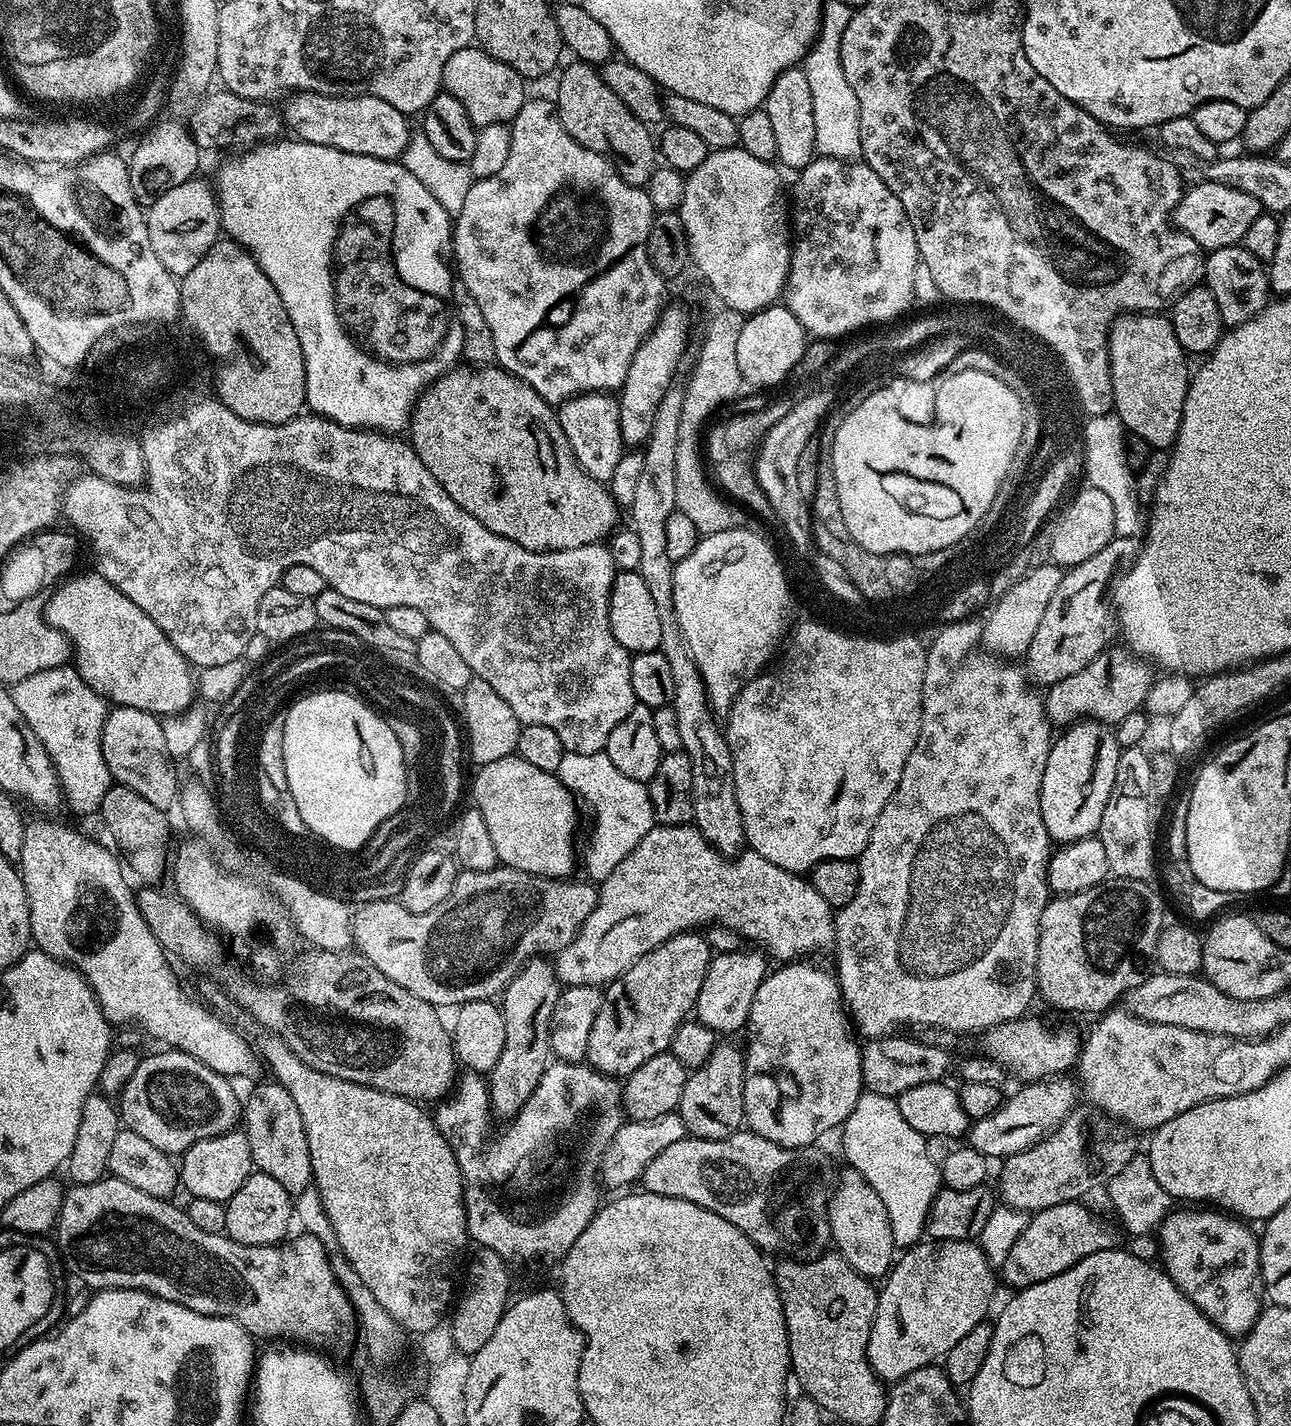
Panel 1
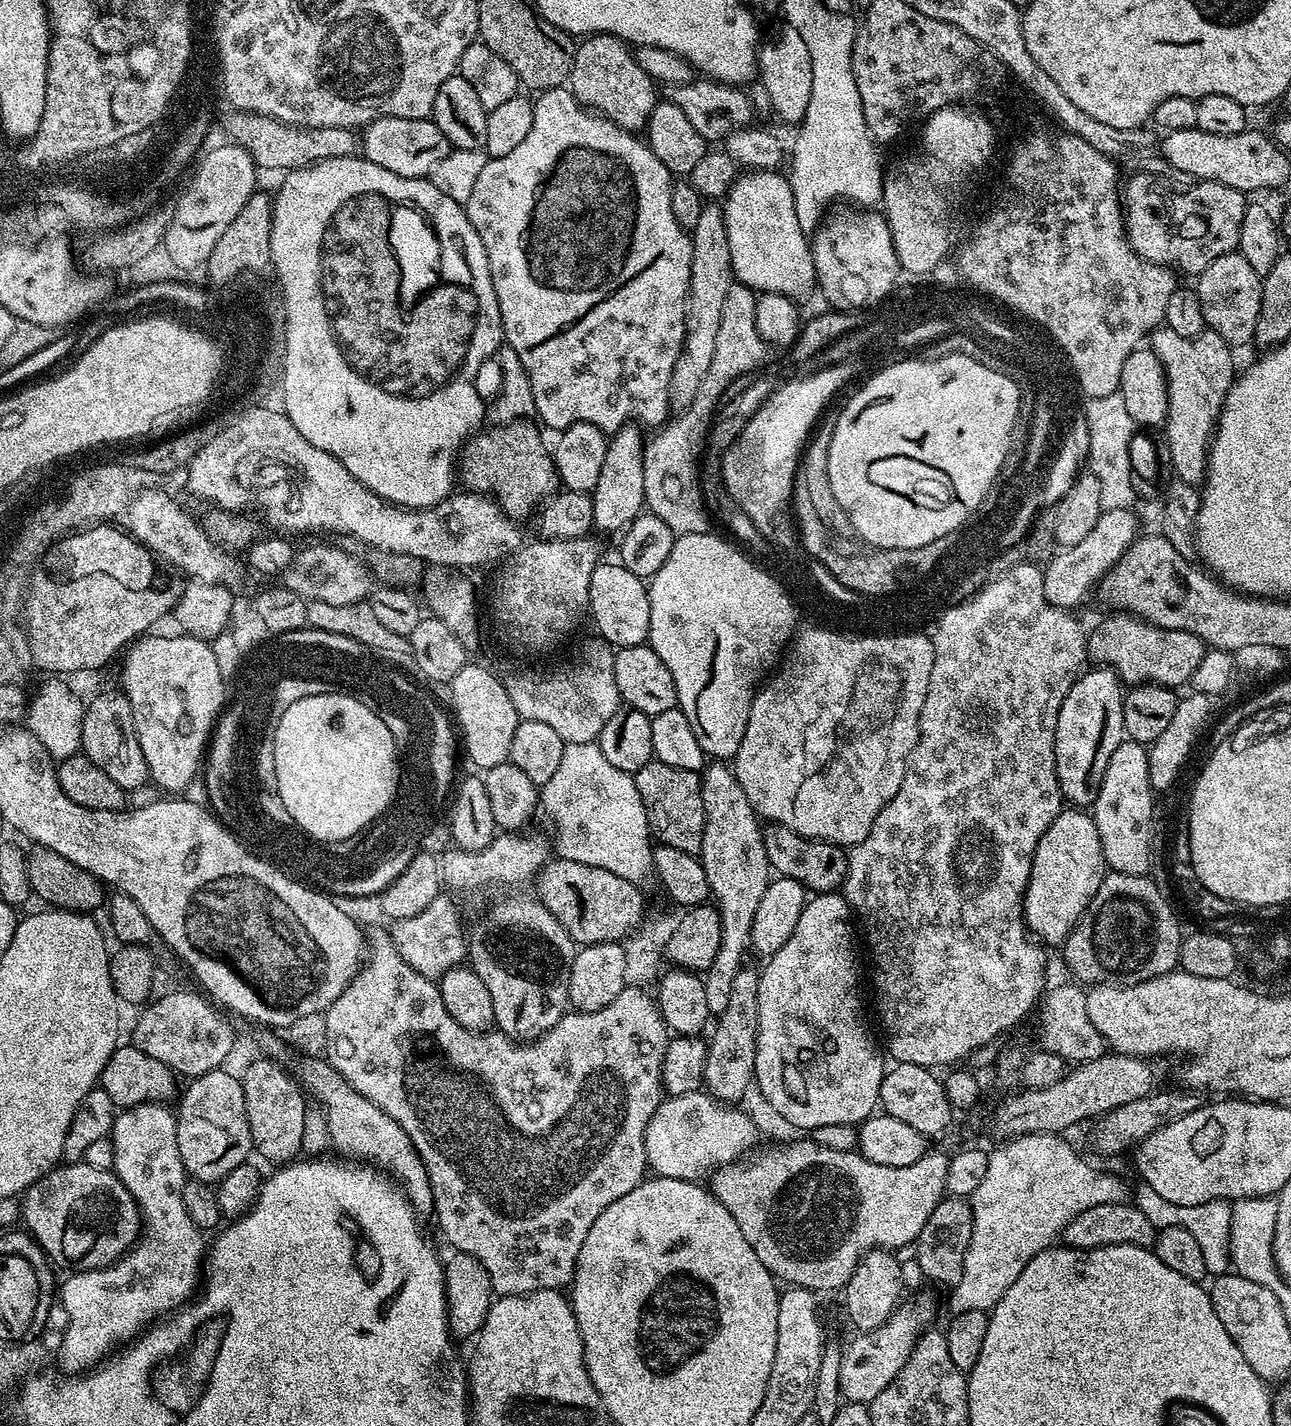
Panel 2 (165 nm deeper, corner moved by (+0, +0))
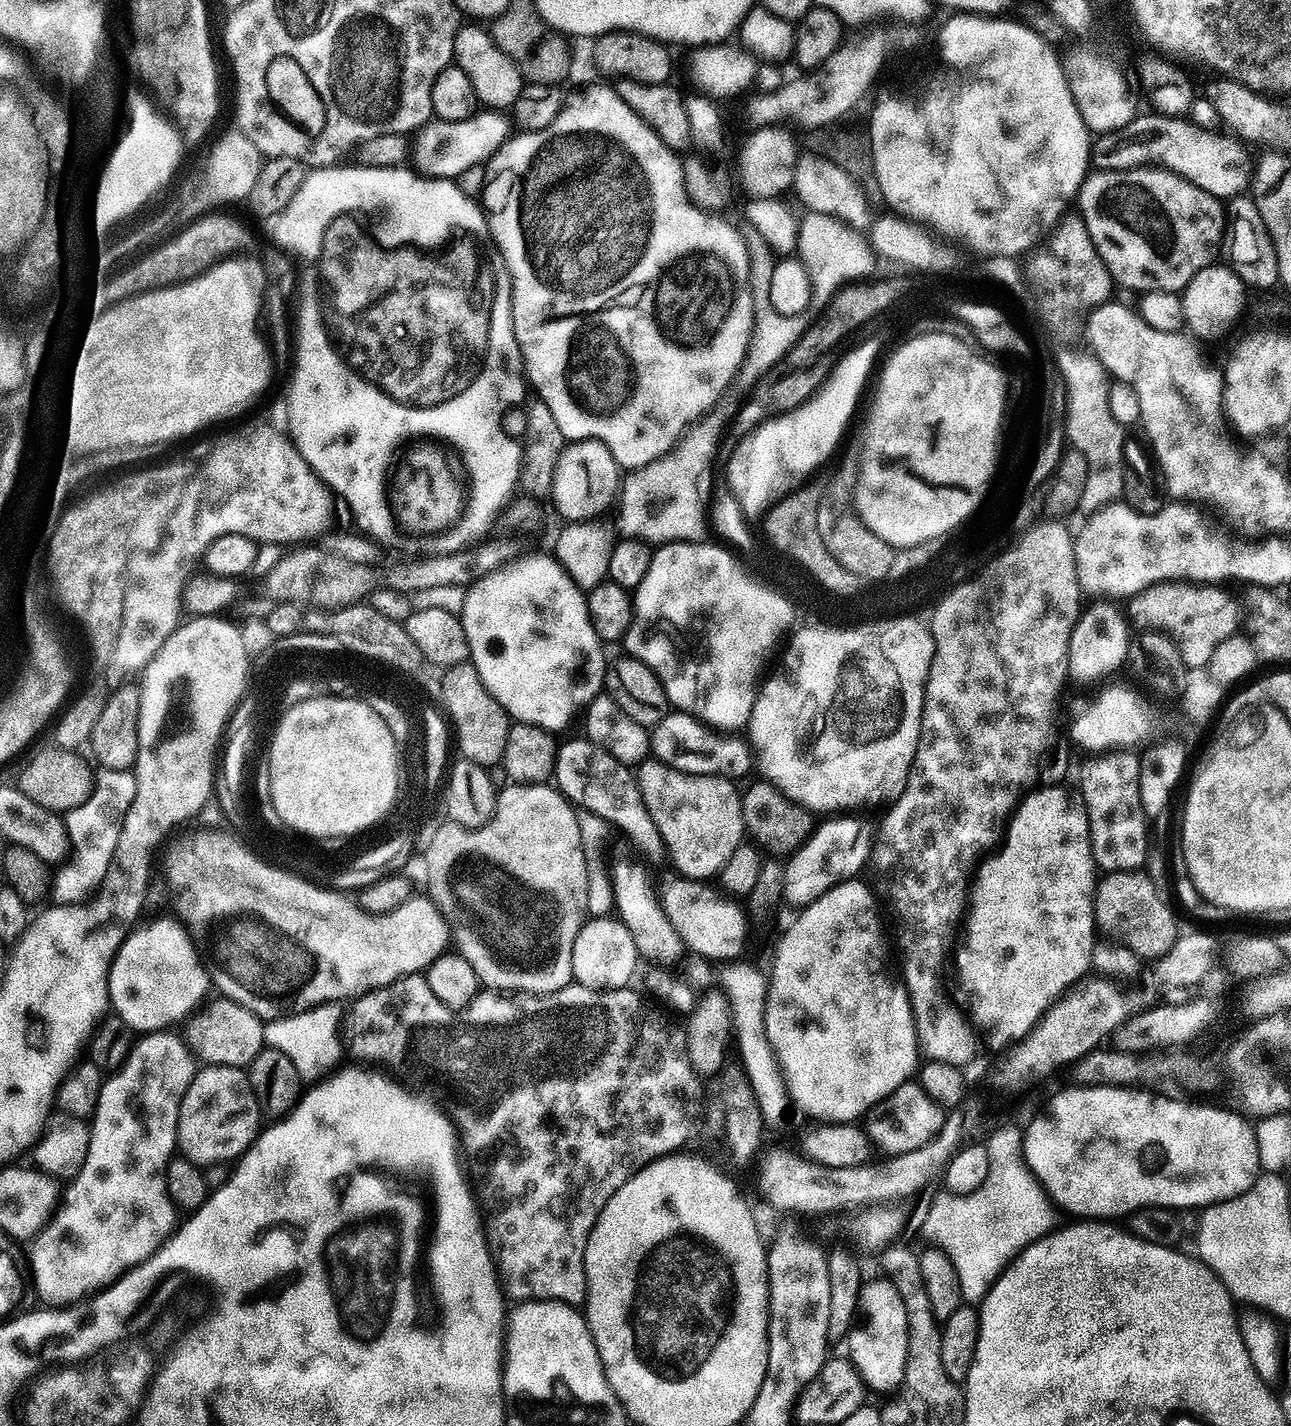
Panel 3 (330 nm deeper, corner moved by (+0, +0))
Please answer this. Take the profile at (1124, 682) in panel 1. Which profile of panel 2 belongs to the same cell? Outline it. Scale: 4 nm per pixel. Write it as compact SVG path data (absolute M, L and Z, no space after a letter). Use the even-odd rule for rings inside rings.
M1117 611L1086 636L1086 656L1093 665L1111 668L1120 678L1121 685L1159 684L1180 690L1191 681L1198 662L1202 662L1206 645L1186 630L1166 630L1147 624L1139 616Z

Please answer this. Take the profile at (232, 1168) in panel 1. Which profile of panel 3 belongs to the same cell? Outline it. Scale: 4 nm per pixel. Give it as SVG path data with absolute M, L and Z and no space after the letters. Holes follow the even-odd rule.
M209 1064L201 1067L182 1098L176 1123L181 1157L201 1166L228 1164L243 1156L262 1131L260 1104L244 1068Z

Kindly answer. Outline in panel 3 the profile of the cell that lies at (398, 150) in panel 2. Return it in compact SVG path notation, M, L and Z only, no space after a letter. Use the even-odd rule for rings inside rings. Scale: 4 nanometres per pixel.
M480 110L462 122L446 122L435 118L415 133L410 160L417 173L433 178L457 178L470 166L491 160L510 135L510 120L500 110Z

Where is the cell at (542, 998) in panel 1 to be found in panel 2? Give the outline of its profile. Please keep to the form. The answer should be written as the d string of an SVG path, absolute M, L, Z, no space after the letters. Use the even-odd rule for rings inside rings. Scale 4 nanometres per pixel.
M528 834L497 835L496 839L490 842L490 846L486 846L477 852L462 852L459 850L445 851L440 865L443 887L458 901L459 907L462 909L463 919L466 921L467 963L476 971L478 978L482 978L486 990L490 990L490 1002L494 1002L495 1027L503 1036L507 1036L508 1039L517 1042L531 1042L540 1036L545 1036L545 1034L566 1015L566 1009L569 1007L568 983L570 982L571 964L574 962L578 951L577 944L570 938L570 934L564 929L562 922L558 922L558 918L554 918L554 914L550 914L548 907L541 902L539 895L533 891L534 881L536 877L539 876L540 869L543 868L550 859L549 841L544 841L540 836L524 835Z

